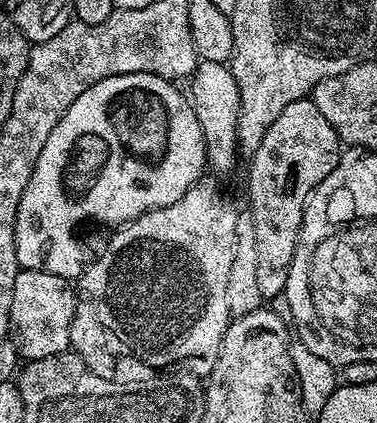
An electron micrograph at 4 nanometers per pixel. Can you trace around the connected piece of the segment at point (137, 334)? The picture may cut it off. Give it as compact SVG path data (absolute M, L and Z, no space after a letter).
M203 176L176 204L161 206L141 214L132 222L127 222L121 228L115 229L106 246L106 251L98 259L91 261L86 269L82 271L82 277L76 282L76 301L74 304L74 319L70 329L70 345L73 353L79 354L88 364L96 376L100 376L109 382L119 378L134 378L141 370L162 370L165 366L178 366L189 358L202 358L202 374L209 376L216 360L220 356L220 344L224 340L224 332L230 327L231 316L228 312L227 285L228 271L232 269L232 252L236 252L236 220L239 211L222 195L218 187L219 179L214 176Z

